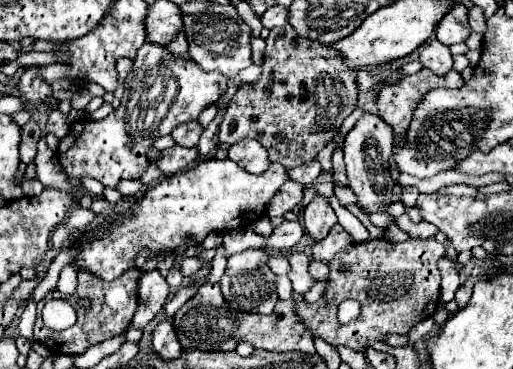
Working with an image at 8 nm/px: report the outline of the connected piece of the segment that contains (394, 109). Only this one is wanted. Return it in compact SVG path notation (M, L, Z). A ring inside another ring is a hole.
M424 68L416 74L406 76L400 84L384 86L378 98L378 114L392 126L396 136L404 138L412 122L414 108L424 94L434 88L460 88L462 84L464 80L456 70L448 72L446 76L436 76Z

